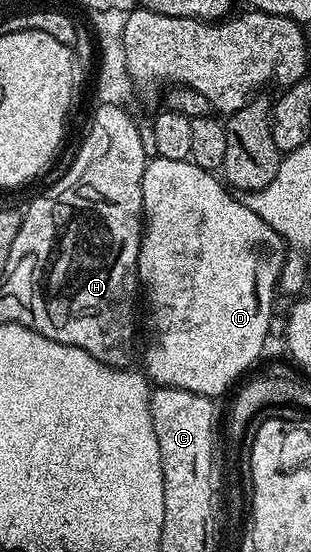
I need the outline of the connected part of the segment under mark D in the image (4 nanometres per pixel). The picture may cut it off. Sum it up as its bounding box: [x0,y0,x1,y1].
[139,156,289,399]

